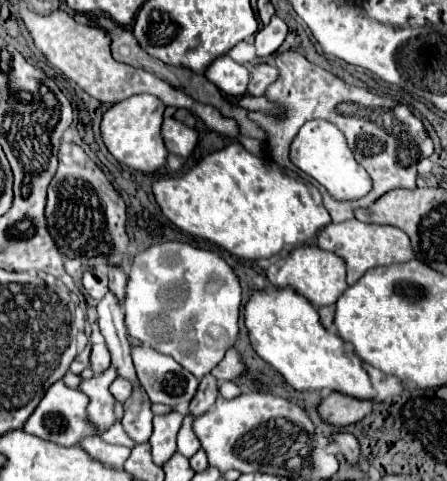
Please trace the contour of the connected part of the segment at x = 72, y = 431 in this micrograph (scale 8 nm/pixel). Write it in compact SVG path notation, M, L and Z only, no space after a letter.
M58 380L48 388L44 398L36 406L34 414L26 420L24 432L34 434L34 436L44 438L44 440L50 440L50 442L56 442L60 446L76 446L84 436L96 434L94 426L90 426L86 422L86 406L88 406L88 400L78 388L76 390L68 388L62 380Z

